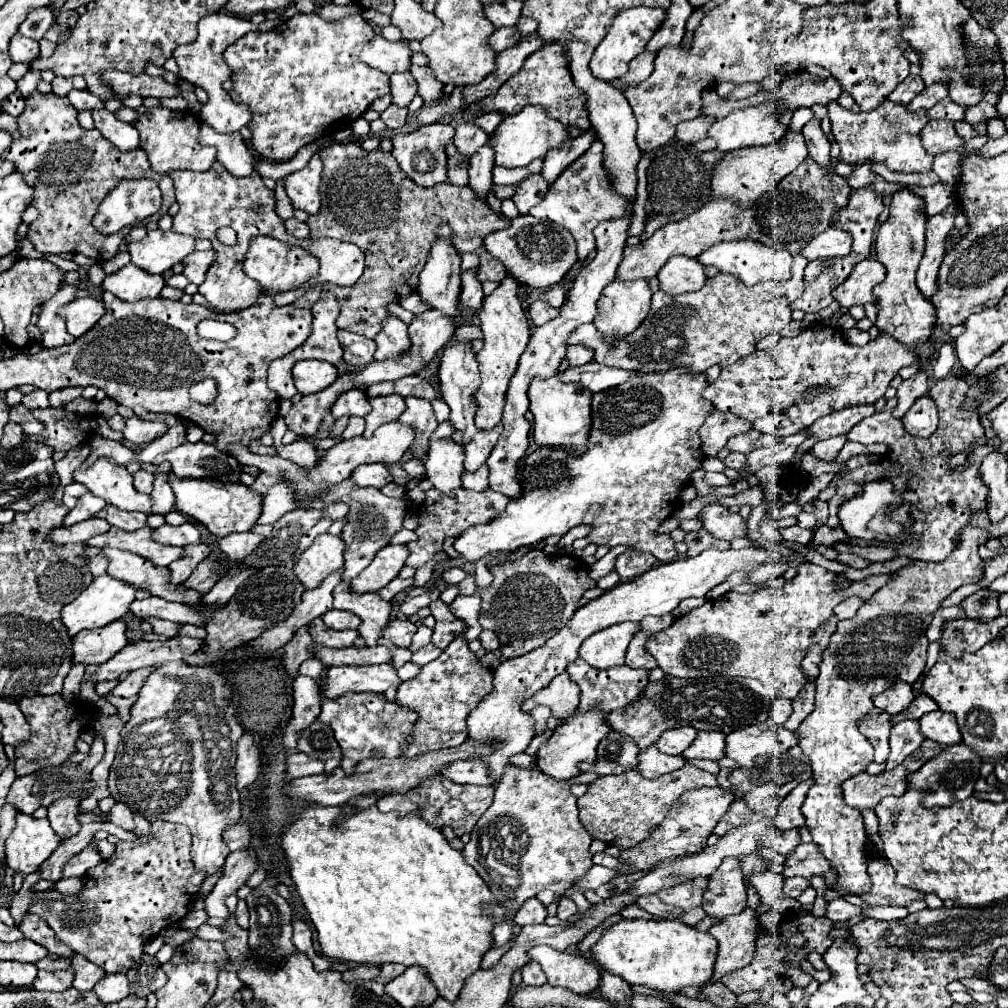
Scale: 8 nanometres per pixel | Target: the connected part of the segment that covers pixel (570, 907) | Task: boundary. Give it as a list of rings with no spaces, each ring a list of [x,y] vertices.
[[[565,894],[559,900],[559,910],[557,910],[557,918],[561,918],[561,922],[567,922],[567,918],[577,914],[577,906],[573,904],[573,900],[569,900]]]

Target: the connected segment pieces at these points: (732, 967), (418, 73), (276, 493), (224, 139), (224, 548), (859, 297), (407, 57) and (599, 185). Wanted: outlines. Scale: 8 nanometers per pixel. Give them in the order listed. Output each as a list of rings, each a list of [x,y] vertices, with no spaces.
[[[747,908],[737,916],[727,916],[721,924],[711,926],[709,934],[717,940],[717,960],[713,978],[709,982],[719,982],[725,974],[745,968],[755,954],[755,910]]]
[[[411,66],[411,74],[419,84],[419,96],[425,100],[425,104],[435,104],[443,98],[443,84],[433,76],[429,68]]]
[[[285,478],[283,482],[277,482],[275,486],[271,486],[265,492],[263,498],[263,514],[257,520],[257,524],[275,524],[281,516],[285,516],[287,512],[297,508],[295,502],[295,486],[291,486],[291,482]]]
[[[201,124],[199,130],[199,142],[203,146],[213,146],[217,148],[217,160],[237,178],[243,176],[251,176],[253,174],[253,154],[249,152],[249,148],[245,146],[243,138],[239,132],[231,132],[231,134],[221,134],[215,132],[211,126]]]
[[[243,532],[243,534],[231,534],[227,538],[219,540],[219,548],[221,552],[233,560],[233,562],[241,562],[243,558],[247,558],[259,544],[263,542],[263,536],[253,534],[253,532]]]
[[[867,258],[853,266],[849,278],[835,288],[833,298],[839,302],[841,308],[863,306],[867,302],[875,302],[871,290],[885,280],[885,266],[881,266],[875,258]]]
[[[375,36],[363,46],[361,60],[371,68],[377,68],[385,74],[409,72],[411,66],[411,48],[405,40],[389,42],[383,36]]]
[[[595,140],[583,156],[579,156],[573,164],[569,164],[557,176],[557,180],[549,184],[545,198],[537,206],[533,206],[529,210],[529,214],[535,218],[551,220],[551,222],[565,226],[577,240],[579,260],[585,260],[589,256],[589,252],[595,250],[593,228],[603,220],[619,218],[619,214],[623,214],[623,210],[627,210],[627,202],[623,202],[623,198],[619,198],[619,194],[615,194],[615,190],[611,188],[611,184],[605,176],[605,166],[603,166],[603,144],[599,140]]]

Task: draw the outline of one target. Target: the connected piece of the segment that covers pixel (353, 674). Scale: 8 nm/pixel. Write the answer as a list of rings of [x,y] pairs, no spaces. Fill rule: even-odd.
[[[391,664],[369,666],[335,666],[327,670],[321,694],[325,698],[339,698],[349,692],[375,692],[383,694],[389,686],[399,686],[401,680]]]

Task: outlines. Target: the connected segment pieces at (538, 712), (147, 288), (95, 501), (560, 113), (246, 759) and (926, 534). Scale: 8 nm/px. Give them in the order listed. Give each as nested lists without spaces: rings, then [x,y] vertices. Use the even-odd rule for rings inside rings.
[[[535,706],[531,716],[535,718],[535,732],[543,734],[547,730],[547,720],[551,716],[551,708],[549,706]]]
[[[123,266],[121,270],[109,274],[101,288],[115,294],[123,302],[137,302],[143,298],[157,298],[161,288],[165,286],[163,276],[147,274],[137,266]]]
[[[87,492],[87,494],[83,494],[83,496],[79,498],[77,506],[75,506],[73,510],[69,510],[69,514],[65,516],[65,522],[63,522],[63,524],[65,524],[65,526],[73,526],[73,524],[77,524],[77,522],[83,522],[85,518],[91,518],[91,516],[95,516],[97,512],[101,512],[105,506],[107,506],[105,500],[101,500],[101,498],[93,496],[91,492]]]
[[[559,42],[547,44],[543,50],[537,50],[535,54],[531,54],[531,58],[527,58],[523,70],[519,74],[515,74],[515,78],[509,78],[495,96],[491,98],[483,98],[477,102],[477,108],[487,114],[487,112],[501,112],[507,116],[519,114],[527,104],[539,104],[547,110],[547,114],[559,122],[567,124],[577,124],[581,130],[589,128],[589,114],[585,108],[587,96],[583,90],[579,90],[573,84],[571,78],[571,70],[567,68],[569,64],[567,58],[567,48]]]
[[[243,732],[237,744],[237,788],[243,790],[249,786],[259,774],[259,748],[251,736],[251,732]]]
[[[949,374],[947,378],[939,380],[933,384],[931,388],[931,398],[937,404],[939,410],[939,428],[935,430],[935,434],[931,438],[915,438],[911,434],[907,434],[903,430],[903,422],[895,420],[891,416],[891,410],[887,412],[879,412],[873,414],[869,418],[865,418],[863,422],[859,422],[859,426],[855,426],[849,434],[847,440],[853,442],[861,442],[861,444],[875,444],[875,442],[883,442],[889,444],[889,452],[881,458],[893,458],[893,460],[902,460],[909,463],[911,470],[887,470],[883,462],[875,462],[863,468],[855,468],[843,474],[837,474],[833,478],[835,484],[835,496],[827,502],[829,504],[829,520],[815,532],[813,536],[813,544],[825,544],[831,546],[837,540],[851,540],[845,530],[841,530],[841,522],[837,518],[839,506],[843,502],[847,502],[851,496],[855,498],[861,490],[865,482],[873,482],[873,480],[891,480],[893,482],[893,492],[897,492],[903,500],[907,500],[911,504],[911,516],[913,516],[913,524],[909,528],[909,536],[905,538],[905,530],[899,522],[891,522],[891,518],[885,516],[875,516],[867,528],[873,528],[873,532],[877,534],[887,534],[889,546],[895,548],[897,556],[905,556],[909,560],[929,560],[929,562],[941,562],[943,558],[947,558],[947,554],[951,554],[951,550],[955,548],[959,530],[971,522],[971,510],[985,510],[985,494],[987,494],[987,486],[983,486],[983,482],[979,482],[979,462],[983,460],[983,456],[987,456],[989,452],[993,452],[989,446],[973,446],[975,440],[979,440],[978,436],[983,436],[984,428],[980,424],[979,414],[977,410],[959,410],[959,406],[963,404],[963,394],[967,392],[967,382],[963,382],[961,378],[957,378],[955,374]],[[961,450],[969,450],[975,454],[975,462],[973,468],[965,470],[965,472],[947,472],[947,456],[955,456]]]

